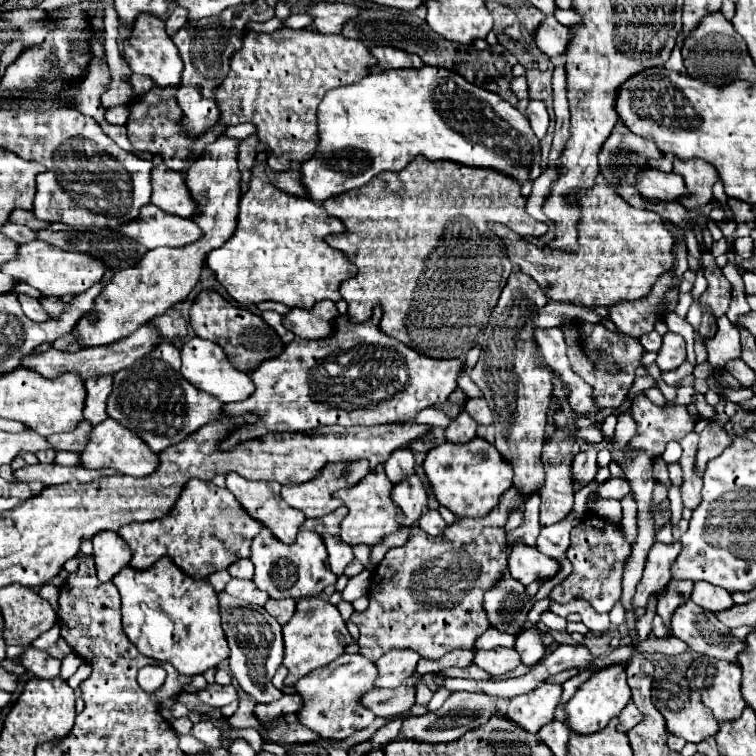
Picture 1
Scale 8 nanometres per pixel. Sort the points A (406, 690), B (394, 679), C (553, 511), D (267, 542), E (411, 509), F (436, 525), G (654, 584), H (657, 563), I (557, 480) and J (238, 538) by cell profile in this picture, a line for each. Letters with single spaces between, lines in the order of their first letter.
A
B
C I
D
E
F
G H
J

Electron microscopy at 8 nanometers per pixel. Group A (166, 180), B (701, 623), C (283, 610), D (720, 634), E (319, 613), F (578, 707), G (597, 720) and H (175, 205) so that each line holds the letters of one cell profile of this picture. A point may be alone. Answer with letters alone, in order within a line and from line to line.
A H
B D
C
E
F G

